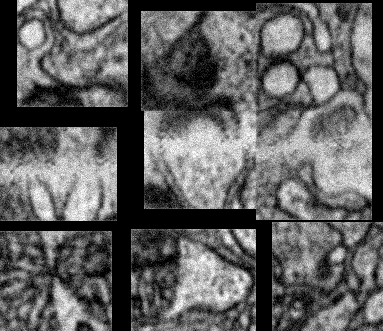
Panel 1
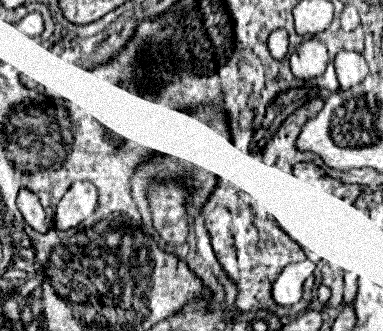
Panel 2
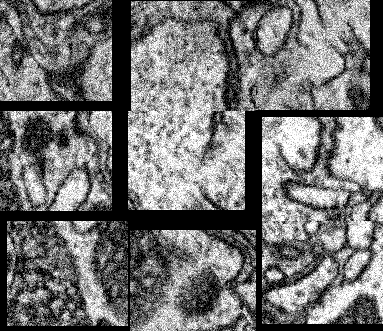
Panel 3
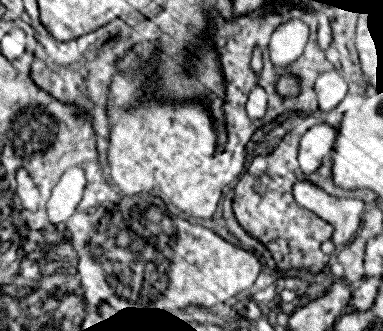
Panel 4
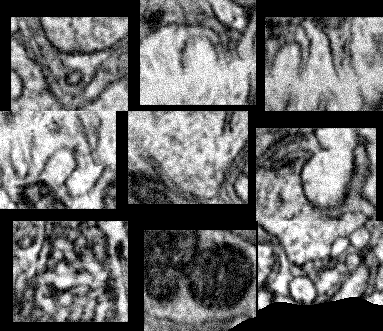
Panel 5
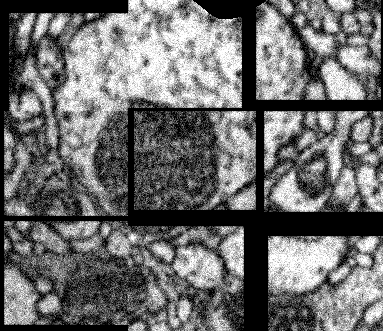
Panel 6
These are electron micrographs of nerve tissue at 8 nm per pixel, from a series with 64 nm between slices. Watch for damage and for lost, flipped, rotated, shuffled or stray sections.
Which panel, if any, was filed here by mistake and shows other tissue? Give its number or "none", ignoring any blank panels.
6

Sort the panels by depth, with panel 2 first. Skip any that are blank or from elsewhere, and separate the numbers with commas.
2, 1, 4, 3, 5

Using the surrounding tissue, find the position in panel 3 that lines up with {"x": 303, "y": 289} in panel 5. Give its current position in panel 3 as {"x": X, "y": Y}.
{"x": 275, "y": 270}

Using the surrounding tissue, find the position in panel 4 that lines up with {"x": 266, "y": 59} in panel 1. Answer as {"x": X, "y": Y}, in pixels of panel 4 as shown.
{"x": 274, "y": 64}

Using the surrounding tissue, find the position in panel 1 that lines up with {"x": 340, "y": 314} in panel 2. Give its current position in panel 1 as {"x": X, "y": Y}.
{"x": 372, "y": 305}

